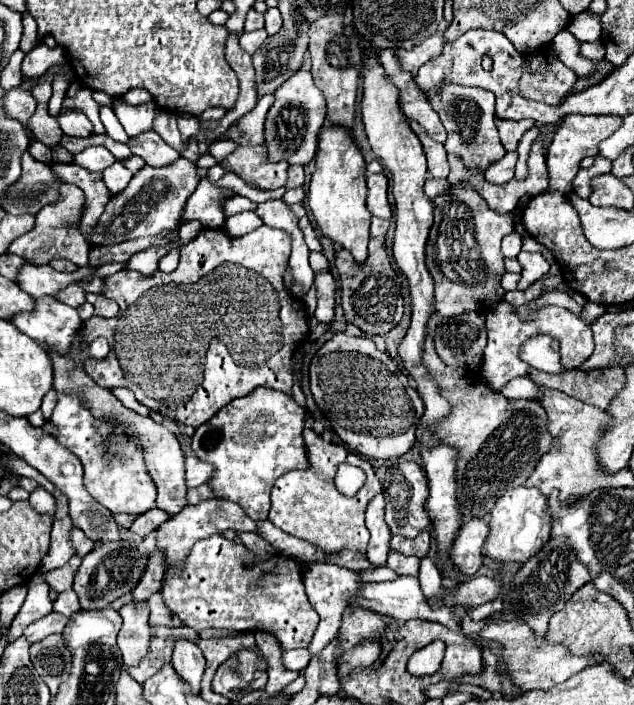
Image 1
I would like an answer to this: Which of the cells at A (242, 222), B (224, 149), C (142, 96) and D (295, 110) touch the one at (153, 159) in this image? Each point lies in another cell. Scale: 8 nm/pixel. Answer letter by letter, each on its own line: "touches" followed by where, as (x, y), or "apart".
A: apart
B: apart
C: apart
D: apart

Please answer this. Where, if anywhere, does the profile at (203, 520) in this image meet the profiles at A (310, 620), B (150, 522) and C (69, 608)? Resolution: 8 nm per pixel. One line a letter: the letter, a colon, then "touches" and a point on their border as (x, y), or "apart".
A: touches (192, 546)
B: touches (163, 523)
C: apart

